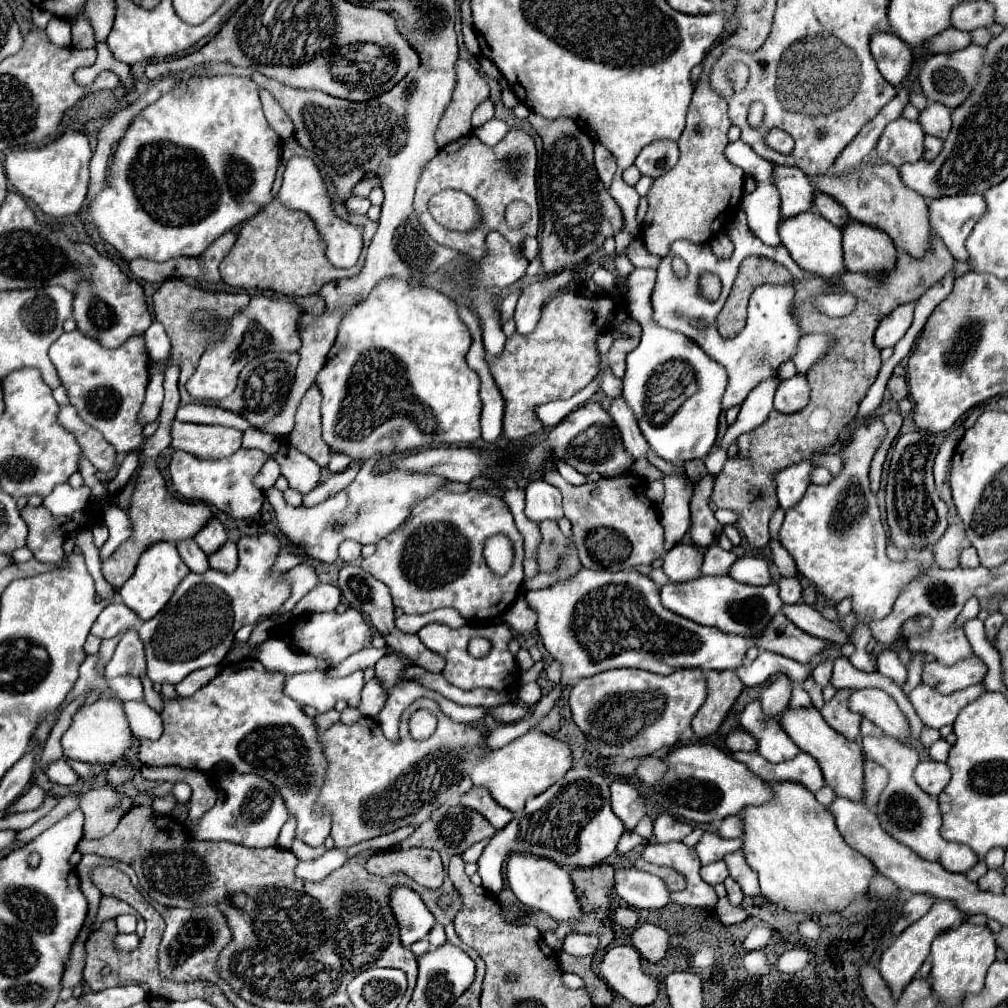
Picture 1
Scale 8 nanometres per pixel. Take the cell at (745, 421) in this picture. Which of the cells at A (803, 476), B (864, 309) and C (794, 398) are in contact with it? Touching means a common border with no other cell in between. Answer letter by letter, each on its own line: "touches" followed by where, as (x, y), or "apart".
A: apart
B: touches (755, 427)
C: touches (773, 395)

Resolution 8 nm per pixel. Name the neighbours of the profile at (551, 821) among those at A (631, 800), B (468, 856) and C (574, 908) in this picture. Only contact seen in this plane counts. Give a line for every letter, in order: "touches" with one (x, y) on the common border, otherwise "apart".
A: touches (611, 807)
B: touches (482, 851)
C: touches (541, 857)

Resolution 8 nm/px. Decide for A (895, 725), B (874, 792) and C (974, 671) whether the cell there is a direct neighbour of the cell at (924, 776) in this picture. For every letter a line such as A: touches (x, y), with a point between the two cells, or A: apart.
A: apart
B: apart
C: apart

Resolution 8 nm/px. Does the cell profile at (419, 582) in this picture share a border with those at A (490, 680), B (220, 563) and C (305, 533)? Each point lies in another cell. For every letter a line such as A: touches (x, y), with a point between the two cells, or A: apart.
A: touches (478, 622)
B: apart
C: touches (408, 516)

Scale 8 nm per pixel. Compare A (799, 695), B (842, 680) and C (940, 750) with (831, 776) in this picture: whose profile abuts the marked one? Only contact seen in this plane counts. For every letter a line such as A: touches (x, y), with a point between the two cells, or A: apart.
A: touches (801, 707)
B: apart
C: apart

